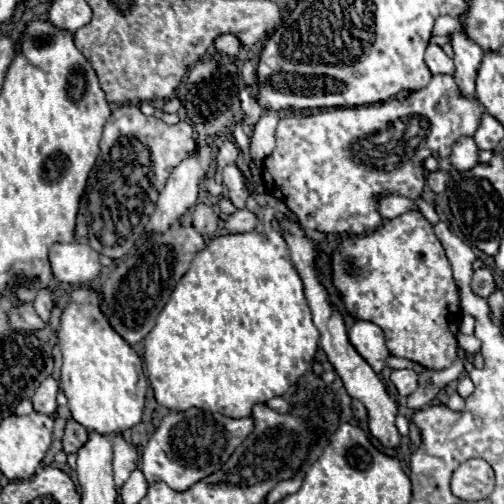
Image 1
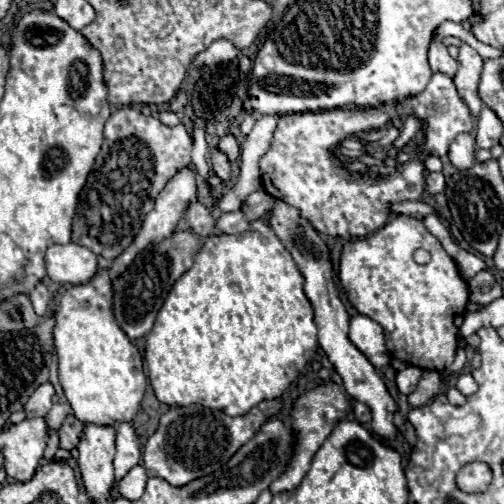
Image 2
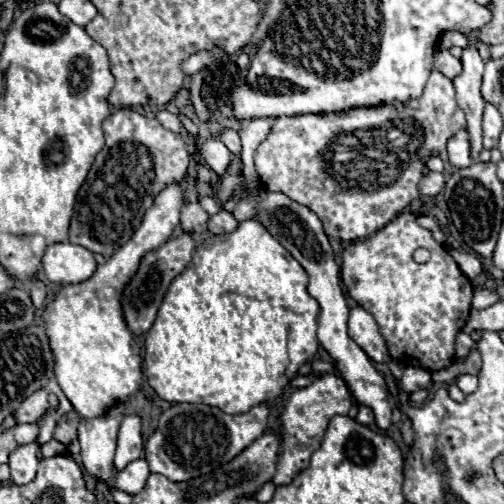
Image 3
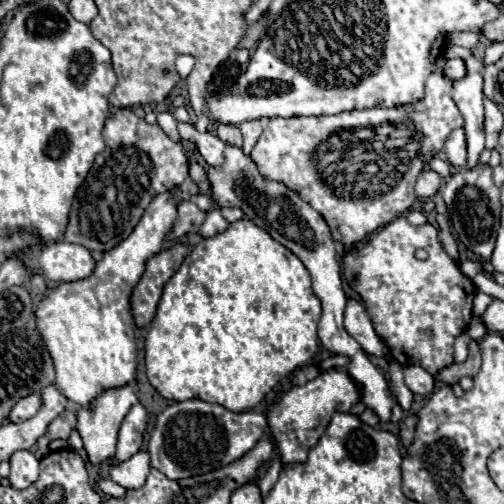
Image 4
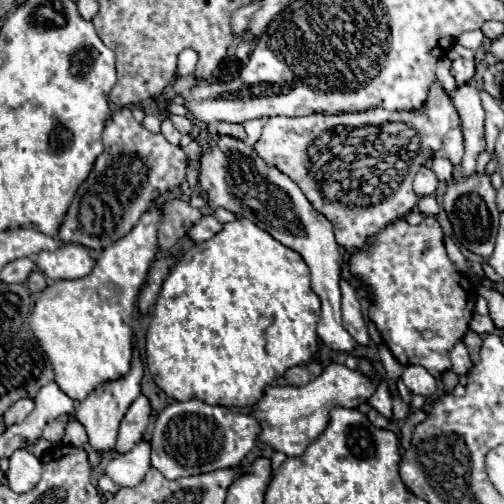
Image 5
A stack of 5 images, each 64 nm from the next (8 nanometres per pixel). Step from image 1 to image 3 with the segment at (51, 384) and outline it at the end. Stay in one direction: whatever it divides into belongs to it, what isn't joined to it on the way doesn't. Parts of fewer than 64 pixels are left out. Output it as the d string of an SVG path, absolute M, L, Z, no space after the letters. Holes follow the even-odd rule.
M40 388L32 396L28 396L24 400L24 404L20 404L20 408L14 412L14 416L16 416L18 424L38 422L46 414L48 408L50 408L50 404L48 404L48 390Z

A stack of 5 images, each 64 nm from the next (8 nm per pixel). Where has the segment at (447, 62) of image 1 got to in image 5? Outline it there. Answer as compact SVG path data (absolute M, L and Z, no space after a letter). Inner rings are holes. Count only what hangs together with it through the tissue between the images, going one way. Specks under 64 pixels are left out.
M458 58L458 60L452 62L450 74L456 78L458 84L464 84L464 80L472 80L474 78L474 62Z

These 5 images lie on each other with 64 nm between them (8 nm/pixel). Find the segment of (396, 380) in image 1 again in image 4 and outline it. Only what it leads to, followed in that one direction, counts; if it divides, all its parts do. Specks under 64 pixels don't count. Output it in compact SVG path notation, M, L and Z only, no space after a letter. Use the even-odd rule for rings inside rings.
M406 366L404 368L404 382L414 394L430 394L434 390L434 378L420 366Z

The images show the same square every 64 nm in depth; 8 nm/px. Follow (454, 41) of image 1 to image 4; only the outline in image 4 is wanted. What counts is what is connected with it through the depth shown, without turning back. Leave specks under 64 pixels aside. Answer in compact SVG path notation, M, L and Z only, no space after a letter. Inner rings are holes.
M472 54L466 60L466 76L454 82L454 102L464 116L464 130L468 142L468 168L478 164L478 156L484 150L484 94L482 94L482 70L484 62Z

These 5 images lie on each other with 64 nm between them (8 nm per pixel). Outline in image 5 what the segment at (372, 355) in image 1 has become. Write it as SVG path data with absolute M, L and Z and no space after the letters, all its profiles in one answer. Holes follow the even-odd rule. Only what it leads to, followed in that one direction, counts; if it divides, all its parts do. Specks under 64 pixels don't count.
M340 280L340 288L342 288L342 324L348 330L348 334L352 334L352 338L360 344L360 346L372 346L372 338L368 334L368 322L362 316L362 308L360 308L360 300L354 292L354 288L350 286L348 280Z

